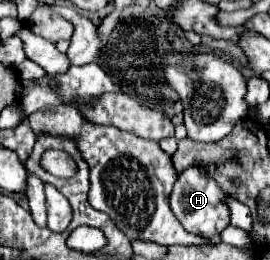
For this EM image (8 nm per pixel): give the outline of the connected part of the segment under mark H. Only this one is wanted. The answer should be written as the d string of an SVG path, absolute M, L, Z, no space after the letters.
M187 168L185 172L179 174L179 178L173 186L173 194L171 194L169 202L171 202L173 214L177 216L177 220L181 222L181 226L187 232L193 232L193 234L209 238L209 240L219 240L219 232L225 226L229 226L229 210L221 204L223 196L225 194L219 190L215 180L207 176L205 170Z

